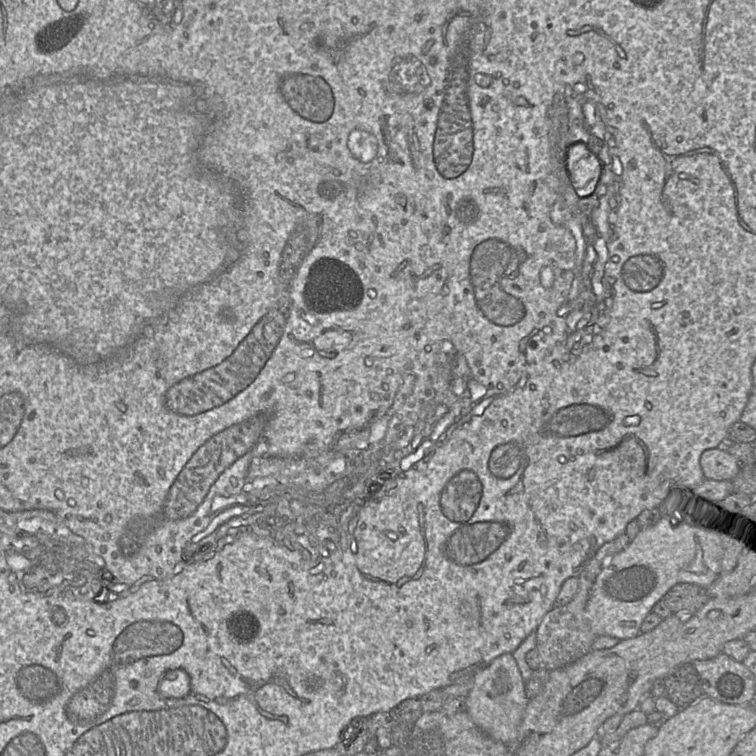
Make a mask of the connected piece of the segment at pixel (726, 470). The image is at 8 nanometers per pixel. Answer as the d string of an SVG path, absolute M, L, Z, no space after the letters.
M725 447L705 450L700 457L700 466L709 480L733 480L741 465Z

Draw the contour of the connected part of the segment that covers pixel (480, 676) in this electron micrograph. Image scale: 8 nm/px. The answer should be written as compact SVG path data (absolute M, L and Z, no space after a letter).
M505 653L473 675L473 686L466 696L465 711L483 733L507 745L517 737L529 700L514 656Z

